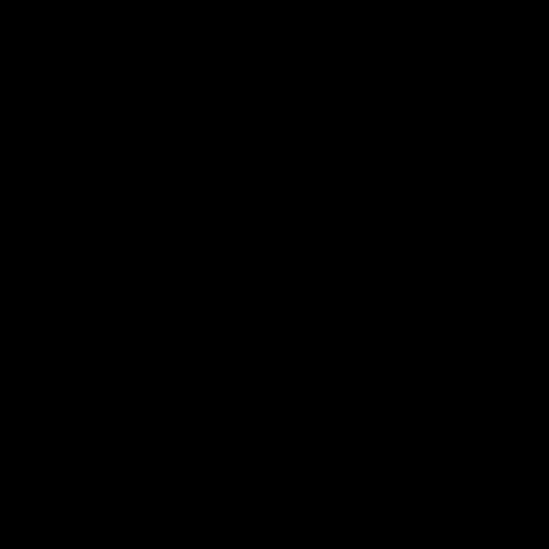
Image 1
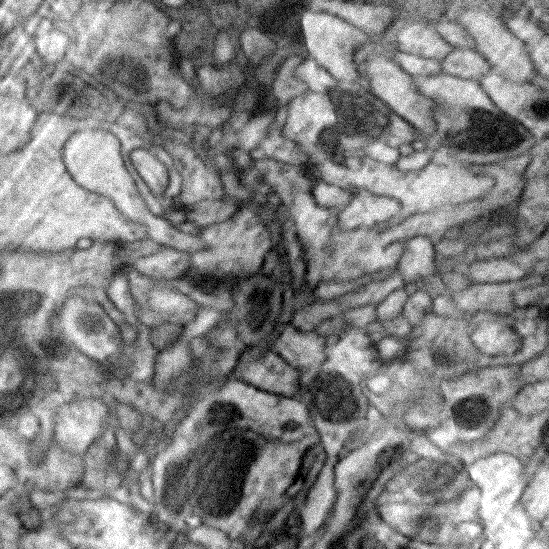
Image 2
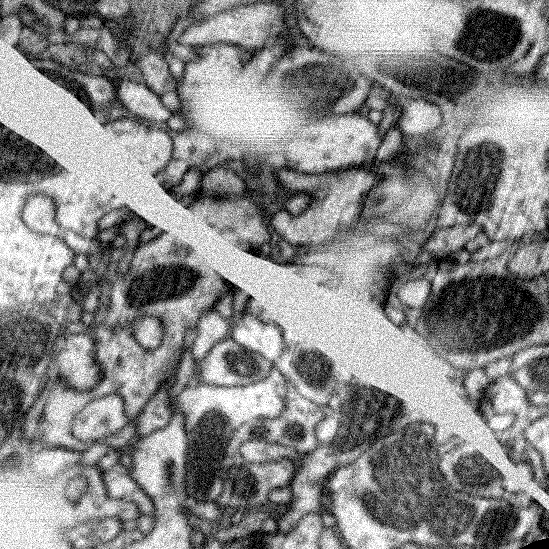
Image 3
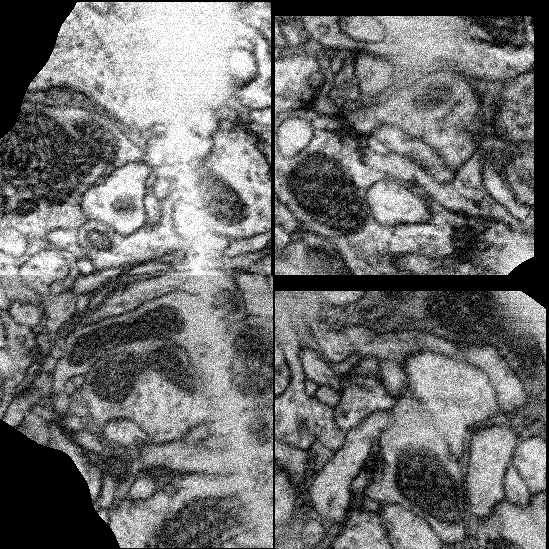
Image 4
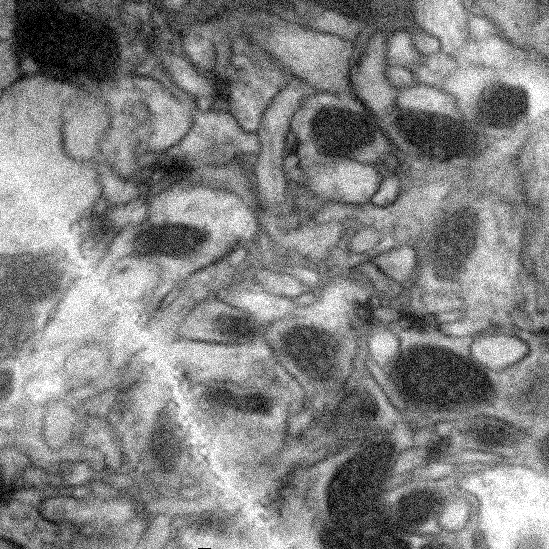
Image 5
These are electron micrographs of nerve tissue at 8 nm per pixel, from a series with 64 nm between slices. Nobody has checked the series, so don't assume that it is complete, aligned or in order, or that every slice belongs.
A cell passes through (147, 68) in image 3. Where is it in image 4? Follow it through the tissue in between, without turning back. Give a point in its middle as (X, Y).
(335, 344)

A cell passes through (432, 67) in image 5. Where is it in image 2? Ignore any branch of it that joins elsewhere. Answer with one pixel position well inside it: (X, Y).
(463, 64)

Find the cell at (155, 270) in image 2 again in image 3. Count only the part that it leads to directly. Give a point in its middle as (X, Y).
(132, 229)

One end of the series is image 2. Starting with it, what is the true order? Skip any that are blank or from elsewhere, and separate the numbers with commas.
2, 4, 5, 3

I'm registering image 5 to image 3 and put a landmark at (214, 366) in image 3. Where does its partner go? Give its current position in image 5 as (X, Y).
(187, 320)

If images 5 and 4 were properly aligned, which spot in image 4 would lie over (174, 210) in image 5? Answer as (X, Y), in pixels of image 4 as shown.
(229, 164)

